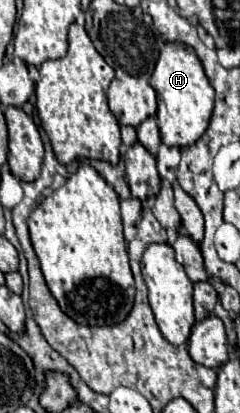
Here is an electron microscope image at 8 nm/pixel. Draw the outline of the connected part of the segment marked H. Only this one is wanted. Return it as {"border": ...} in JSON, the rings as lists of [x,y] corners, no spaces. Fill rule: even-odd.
{"border":[[[167,43],[159,53],[159,61],[149,81],[157,93],[157,125],[161,141],[167,147],[187,147],[195,143],[207,131],[215,103],[215,91],[205,77],[195,51],[183,43]]]}

